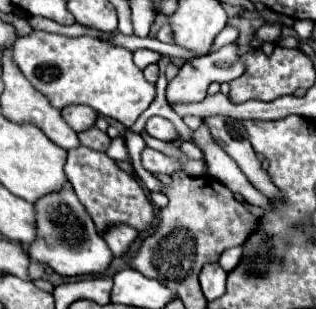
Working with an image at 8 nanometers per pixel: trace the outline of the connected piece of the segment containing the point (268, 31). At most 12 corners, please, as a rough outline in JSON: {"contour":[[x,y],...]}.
{"contour":[[265,22],[257,38],[263,42],[277,42],[281,24]]}

